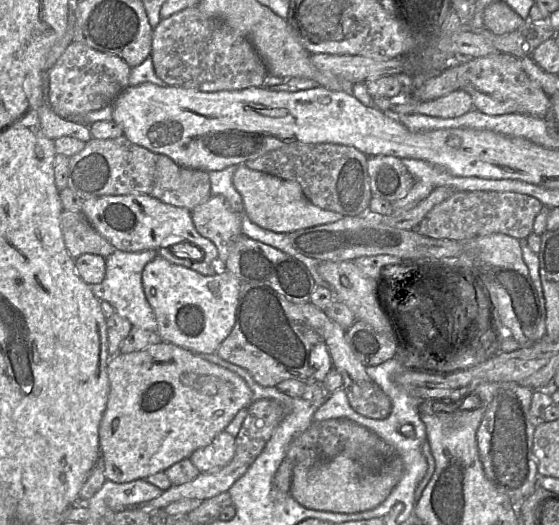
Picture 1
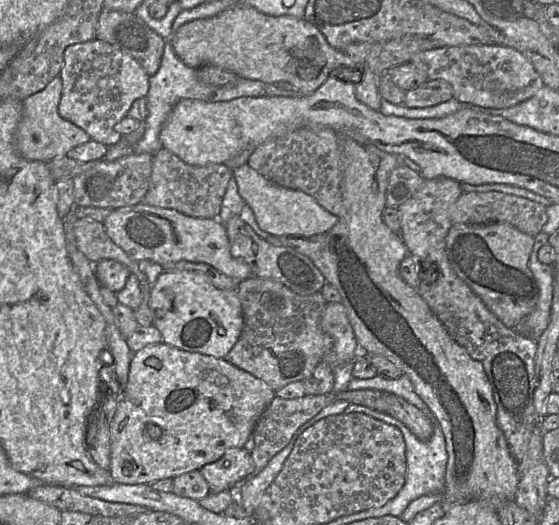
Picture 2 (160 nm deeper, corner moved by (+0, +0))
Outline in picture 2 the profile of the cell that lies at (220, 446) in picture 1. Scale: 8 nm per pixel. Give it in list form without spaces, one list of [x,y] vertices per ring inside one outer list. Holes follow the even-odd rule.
[[[230,448],[217,461],[206,464],[199,471],[206,480],[211,493],[230,491],[253,470],[248,450]]]

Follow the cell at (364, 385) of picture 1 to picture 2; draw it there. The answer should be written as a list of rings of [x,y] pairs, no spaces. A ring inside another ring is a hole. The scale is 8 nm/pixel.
[[[393,393],[382,395],[386,402],[386,413],[401,421],[417,438],[427,441],[433,434],[433,423],[416,406]]]

